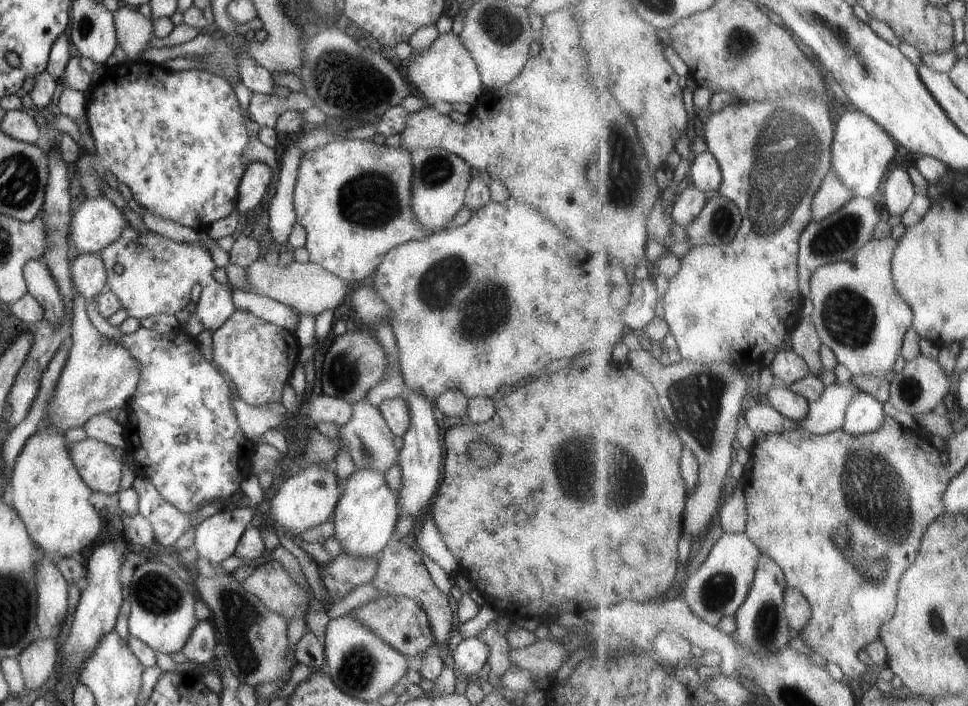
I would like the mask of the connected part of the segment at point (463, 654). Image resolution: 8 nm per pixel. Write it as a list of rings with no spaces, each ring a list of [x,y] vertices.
[[[475,636],[462,638],[450,657],[458,677],[471,679],[476,677],[477,672],[485,664],[487,654],[488,646],[479,640],[479,636]]]

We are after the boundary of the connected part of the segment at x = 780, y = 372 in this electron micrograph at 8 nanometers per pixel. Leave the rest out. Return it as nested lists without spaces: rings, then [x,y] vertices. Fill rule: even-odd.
[[[793,348],[788,351],[778,350],[769,367],[777,377],[778,382],[785,384],[787,387],[803,380],[811,373],[810,365]]]

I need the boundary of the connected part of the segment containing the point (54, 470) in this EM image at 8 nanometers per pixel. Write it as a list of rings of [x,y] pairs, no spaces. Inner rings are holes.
[[[47,425],[30,434],[16,456],[9,483],[12,488],[11,508],[23,521],[24,527],[31,537],[35,548],[41,552],[67,556],[83,550],[87,544],[91,544],[99,532],[101,522],[98,512],[89,504],[91,496],[90,488],[81,480],[75,466],[69,459],[67,442],[64,433],[60,433],[55,427]]]

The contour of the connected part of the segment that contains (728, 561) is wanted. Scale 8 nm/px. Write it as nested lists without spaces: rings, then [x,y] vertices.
[[[725,533],[710,550],[705,562],[687,577],[682,597],[697,617],[717,626],[723,616],[735,617],[746,602],[756,579],[758,564],[763,552],[755,546],[747,533]]]

